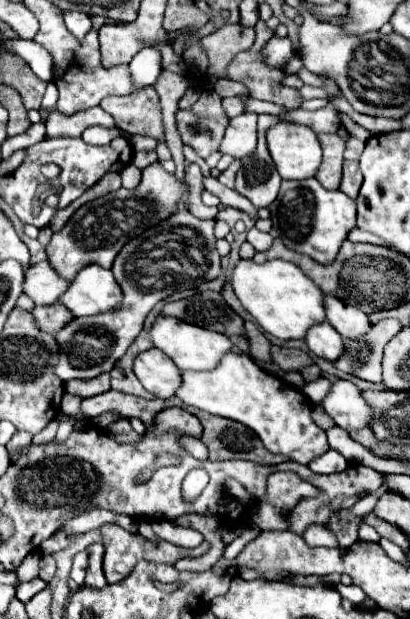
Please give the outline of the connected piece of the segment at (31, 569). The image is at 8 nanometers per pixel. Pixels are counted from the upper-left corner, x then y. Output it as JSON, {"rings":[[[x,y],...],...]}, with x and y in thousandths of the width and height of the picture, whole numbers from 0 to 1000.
{"rings":[[[80,892],[80,895],[71,895],[71,901],[61,901],[61,908],[41,918],[46,940],[76,937],[76,934],[90,931],[90,924],[95,924],[95,901],[100,901],[95,892]]]}

